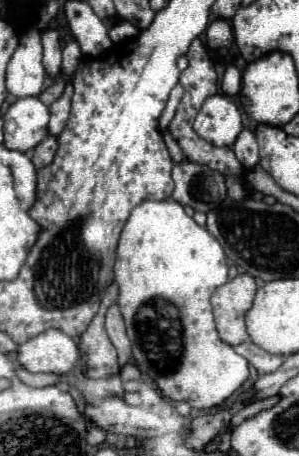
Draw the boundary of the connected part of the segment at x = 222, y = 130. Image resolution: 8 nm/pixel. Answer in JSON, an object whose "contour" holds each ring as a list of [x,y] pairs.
{"contour":[[[211,95],[195,117],[195,133],[217,147],[231,147],[241,129],[241,112],[227,95]]]}

